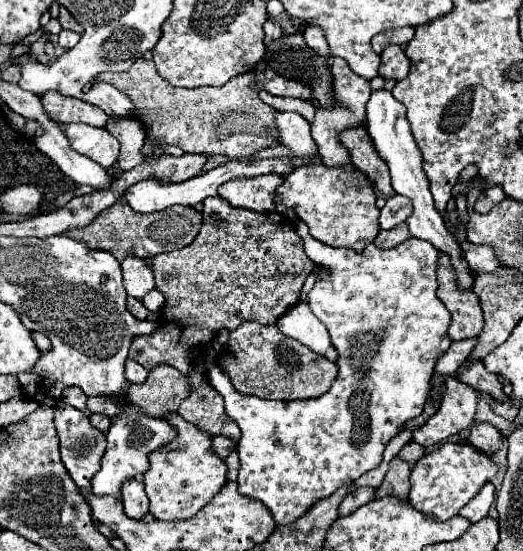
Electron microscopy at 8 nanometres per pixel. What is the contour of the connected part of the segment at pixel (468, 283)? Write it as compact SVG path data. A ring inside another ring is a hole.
M374 91L370 95L370 101L366 103L366 121L368 121L368 133L374 141L374 147L378 151L378 155L386 161L388 169L390 169L390 183L394 187L394 191L398 195L406 195L412 199L412 205L414 205L414 213L412 217L406 221L408 227L410 227L410 233L412 237L418 237L418 239L424 239L428 243L432 243L438 251L450 255L450 263L456 271L456 283L462 287L462 291L468 291L474 287L474 279L476 279L476 273L468 267L466 259L462 257L462 251L460 251L460 245L456 243L454 235L446 229L446 223L442 219L442 215L436 211L434 207L434 199L432 199L432 193L428 189L428 179L426 179L426 173L422 169L422 153L410 133L410 123L406 119L406 107L402 103L398 103L390 91Z

